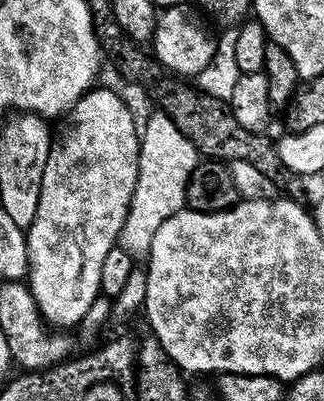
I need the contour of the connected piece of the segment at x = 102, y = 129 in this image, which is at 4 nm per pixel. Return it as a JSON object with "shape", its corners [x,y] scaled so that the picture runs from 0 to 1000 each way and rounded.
{"shape":[[[293,214],[216,267],[191,342],[154,362],[123,464],[111,544],[77,581],[86,711],[120,783],[145,810],[179,823],[238,820],[293,746],[309,738],[312,673],[333,628],[358,616],[364,586],[398,534],[404,491],[423,459],[432,319],[414,309],[395,264],[346,219]]]}

